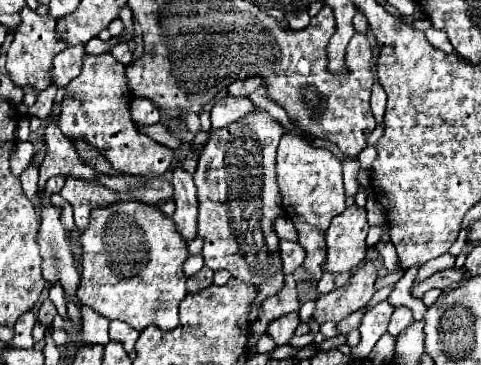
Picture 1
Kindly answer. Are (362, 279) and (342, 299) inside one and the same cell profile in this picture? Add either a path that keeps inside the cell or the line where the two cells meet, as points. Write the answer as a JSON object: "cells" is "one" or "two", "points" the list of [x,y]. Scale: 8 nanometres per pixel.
{"cells":"one","points":[[356,295]]}

